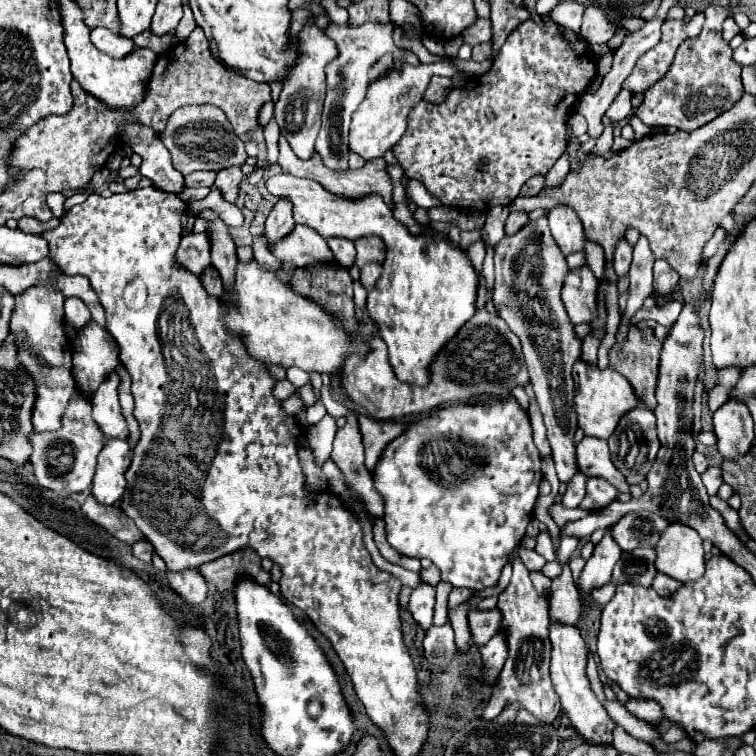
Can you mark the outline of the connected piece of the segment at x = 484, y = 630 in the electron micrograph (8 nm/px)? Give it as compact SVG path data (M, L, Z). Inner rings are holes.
M497 607L489 609L489 611L471 609L469 611L469 627L471 627L471 633L473 633L475 645L483 647L499 631L501 621L503 621L503 615Z

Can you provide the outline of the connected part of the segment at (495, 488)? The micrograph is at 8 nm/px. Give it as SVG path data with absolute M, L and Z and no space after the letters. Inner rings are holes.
M509 397L501 403L493 403L493 405L451 405L451 407L443 407L427 417L421 417L419 421L411 423L395 441L391 441L391 445L387 445L387 449L381 453L377 465L375 465L375 489L379 491L379 495L385 501L385 525L387 525L387 541L389 545L399 551L401 555L407 557L417 557L417 559L431 559L433 565L437 565L437 569L441 571L441 579L451 583L453 587L469 587L471 591L481 591L485 587L493 587L499 581L501 569L507 563L507 555L521 543L525 529L531 521L531 513L535 507L535 501L539 497L539 481L543 479L541 473L541 455L533 443L533 435L531 435L531 423L527 413L519 407L519 403L515 401L515 397Z

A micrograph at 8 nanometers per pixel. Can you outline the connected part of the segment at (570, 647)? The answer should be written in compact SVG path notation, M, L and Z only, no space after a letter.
M551 621L549 625L549 639L553 645L551 651L551 681L555 687L555 693L561 699L563 713L571 719L571 725L591 743L611 743L613 727L615 723L607 715L605 707L599 703L595 693L589 687L589 679L585 675L587 665L587 649L585 641L581 637L581 631L577 625L565 625L561 621Z

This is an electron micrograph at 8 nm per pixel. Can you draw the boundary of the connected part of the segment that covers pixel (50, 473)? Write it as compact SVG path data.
M79 391L67 403L67 409L61 419L61 427L57 431L31 433L31 463L35 469L37 483L45 489L51 489L63 497L73 493L83 493L91 489L91 481L97 467L97 455L105 445L105 437L101 427L91 417L91 401Z

